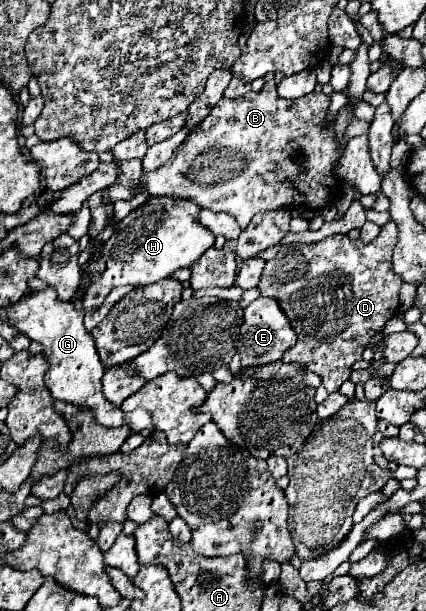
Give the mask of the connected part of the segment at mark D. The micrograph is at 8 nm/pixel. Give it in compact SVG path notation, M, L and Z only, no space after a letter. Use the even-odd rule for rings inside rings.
M389 221L381 227L381 233L375 241L363 245L359 239L353 241L347 235L331 235L319 243L301 245L291 243L285 245L271 261L267 261L263 269L263 277L259 283L261 295L275 297L285 311L285 315L291 321L291 327L295 329L299 341L313 345L313 355L283 355L283 363L303 363L313 373L317 373L323 381L323 387L333 393L341 387L343 381L351 375L351 365L361 359L363 349L369 345L369 341L375 337L375 333L381 333L385 323L397 313L399 307L399 289L403 285L403 279L393 273L391 265L391 253L397 243L399 229L395 221Z

